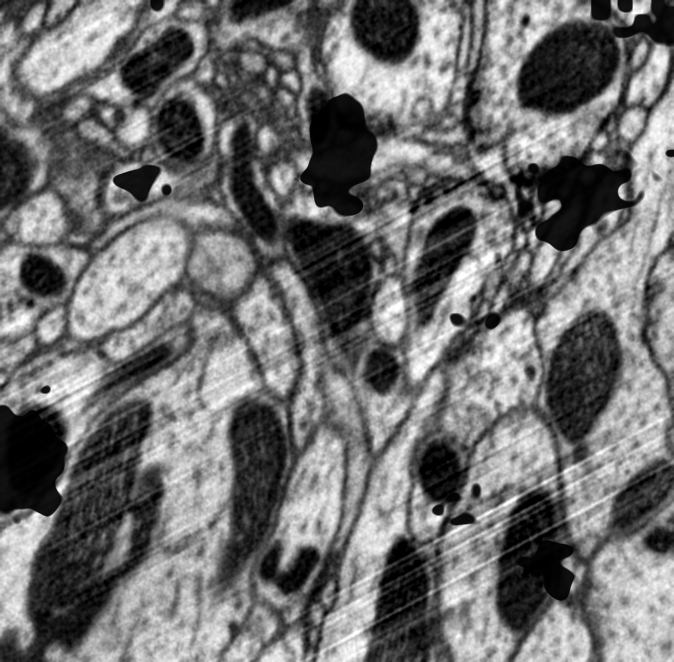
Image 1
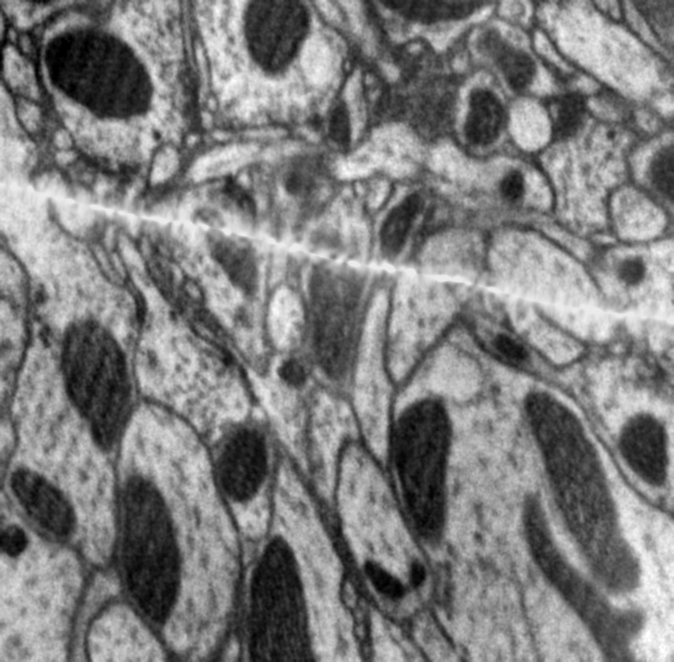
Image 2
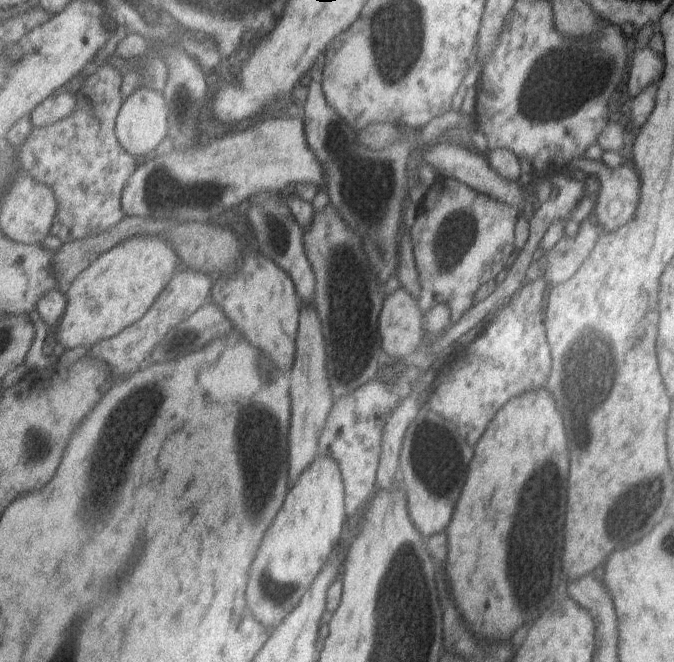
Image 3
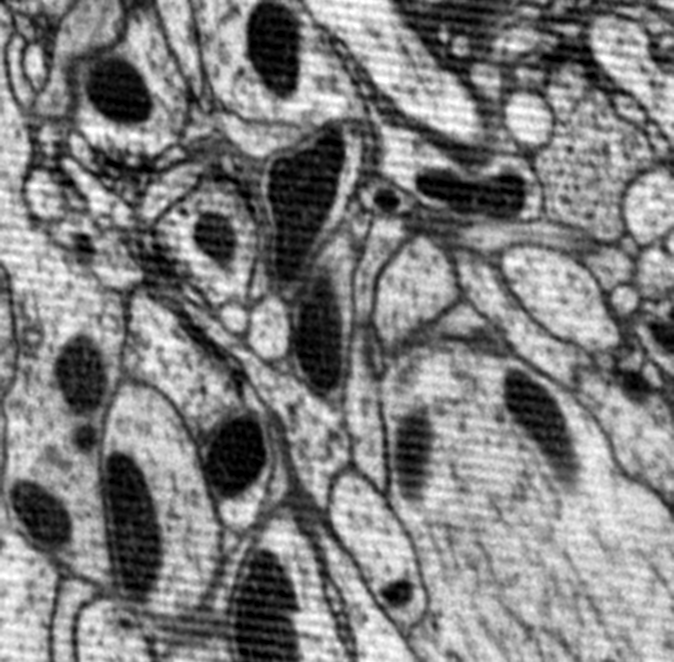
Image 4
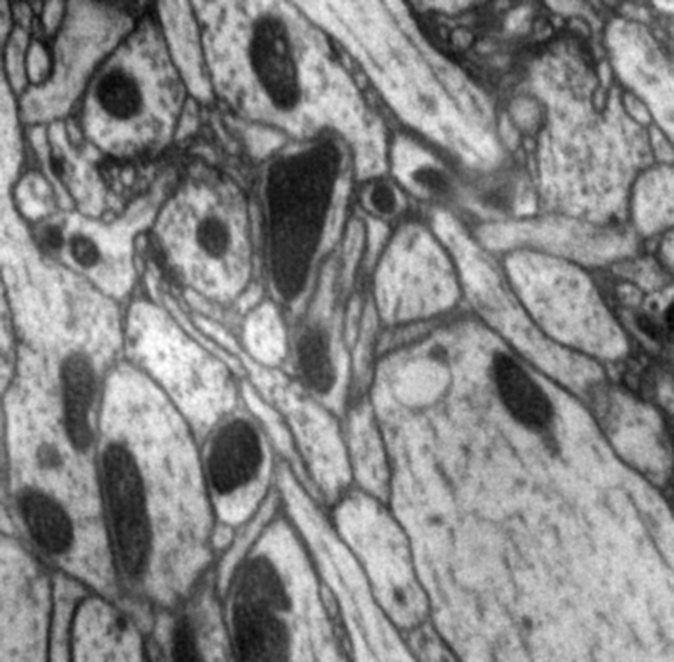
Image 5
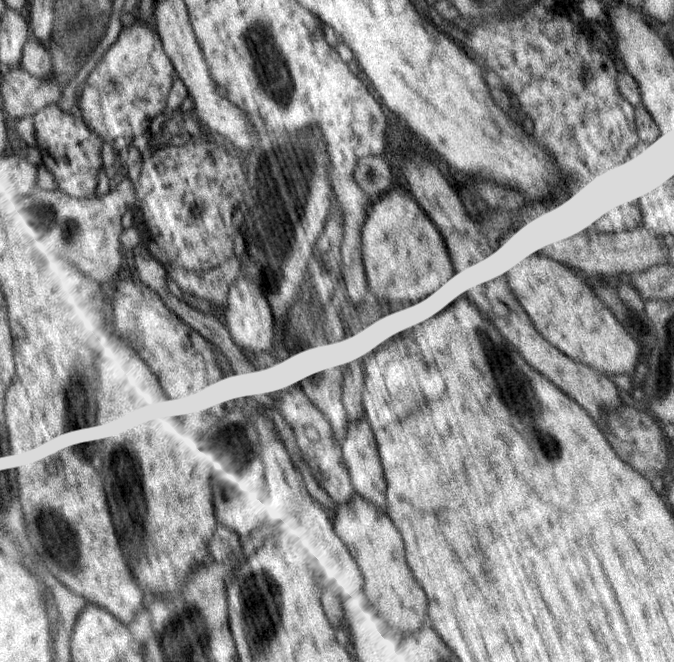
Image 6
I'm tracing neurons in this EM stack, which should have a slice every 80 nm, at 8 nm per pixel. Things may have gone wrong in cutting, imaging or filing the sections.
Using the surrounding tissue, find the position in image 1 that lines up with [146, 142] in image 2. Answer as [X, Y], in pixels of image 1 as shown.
[520, 143]

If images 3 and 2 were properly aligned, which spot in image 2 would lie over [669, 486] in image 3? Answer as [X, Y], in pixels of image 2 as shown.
[11, 487]

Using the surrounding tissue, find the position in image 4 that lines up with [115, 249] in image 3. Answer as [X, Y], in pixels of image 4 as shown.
[558, 249]

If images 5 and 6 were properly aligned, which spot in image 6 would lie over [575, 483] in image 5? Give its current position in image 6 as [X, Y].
[574, 485]

